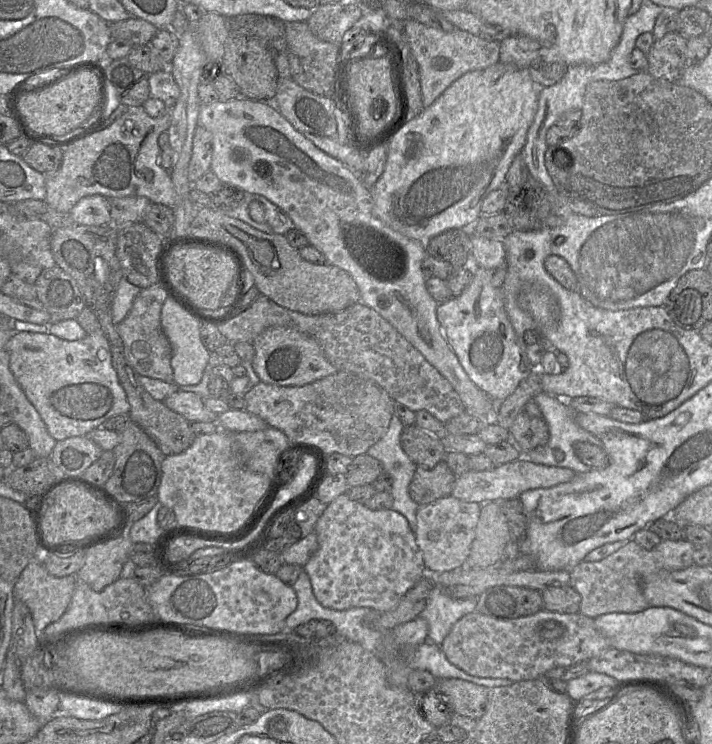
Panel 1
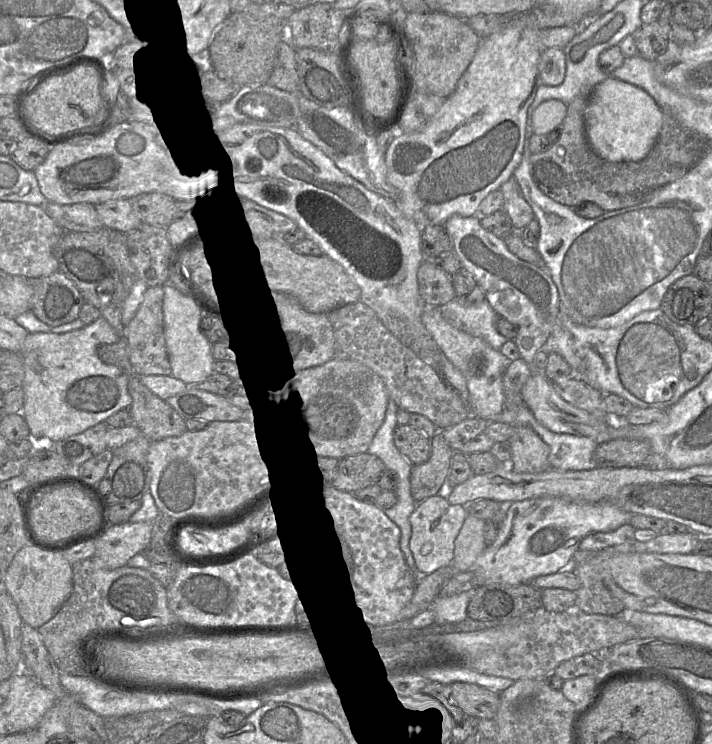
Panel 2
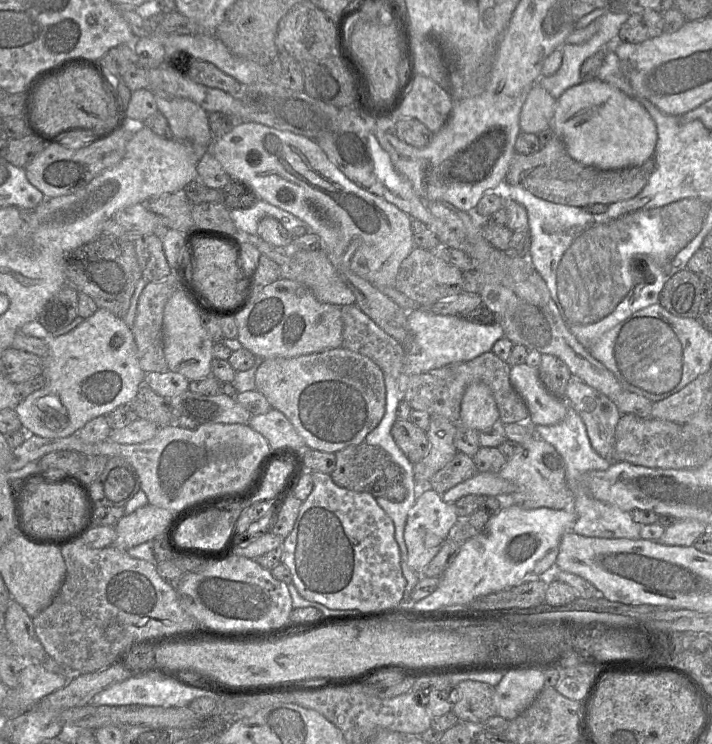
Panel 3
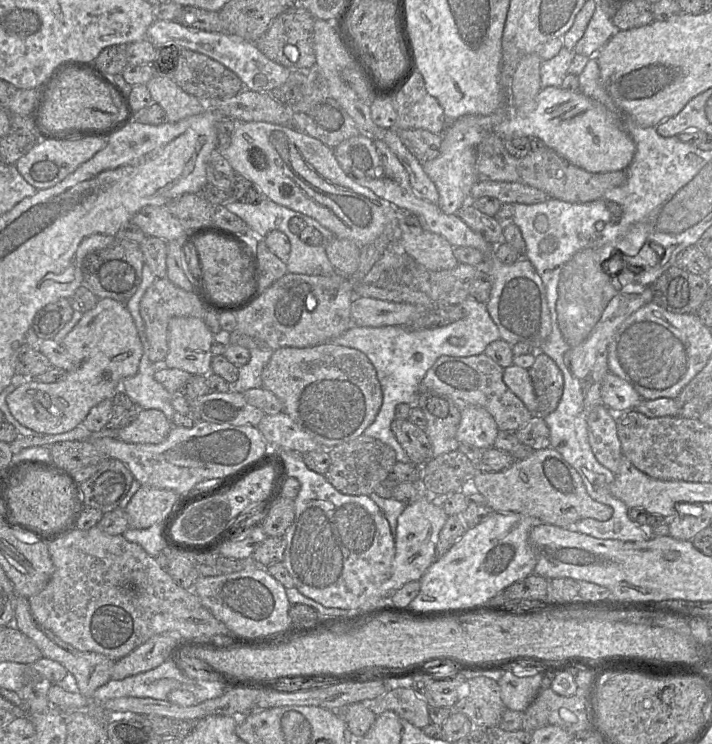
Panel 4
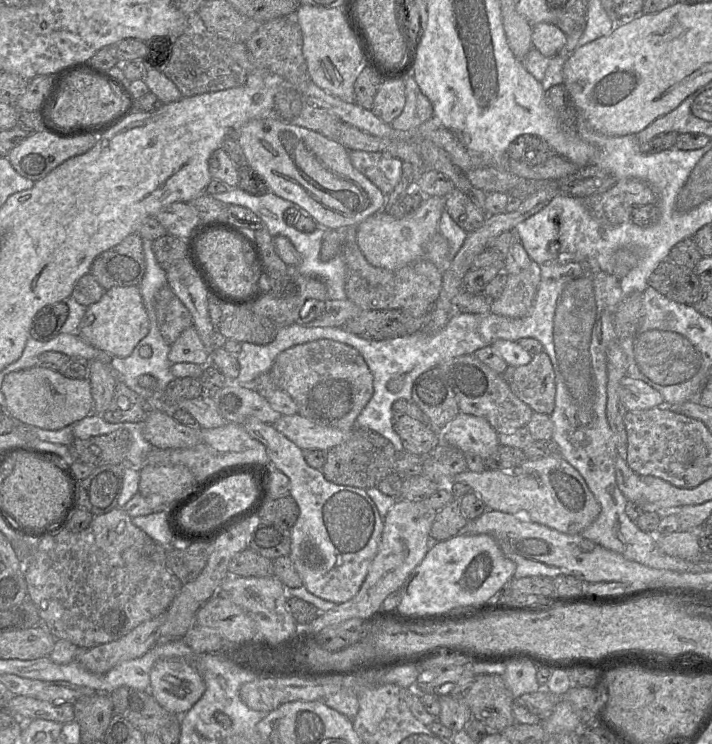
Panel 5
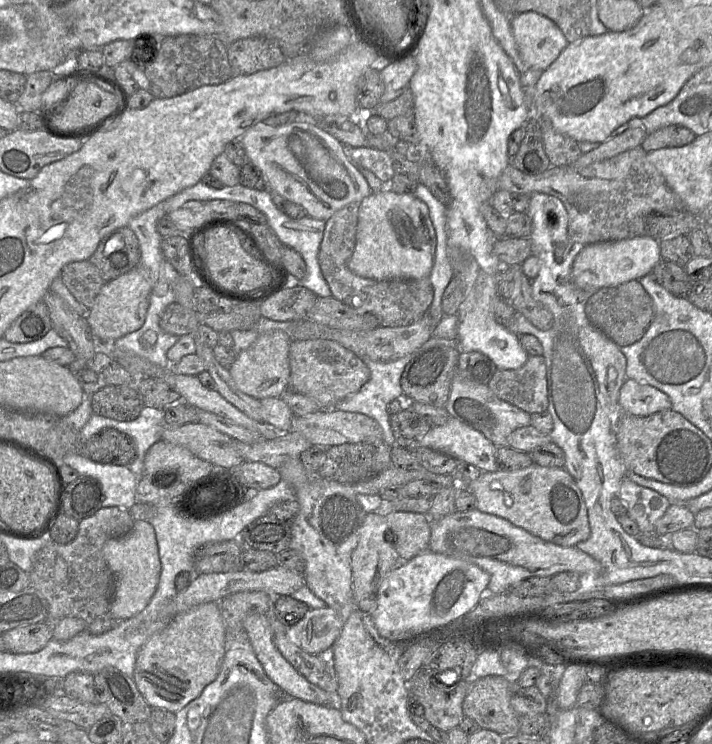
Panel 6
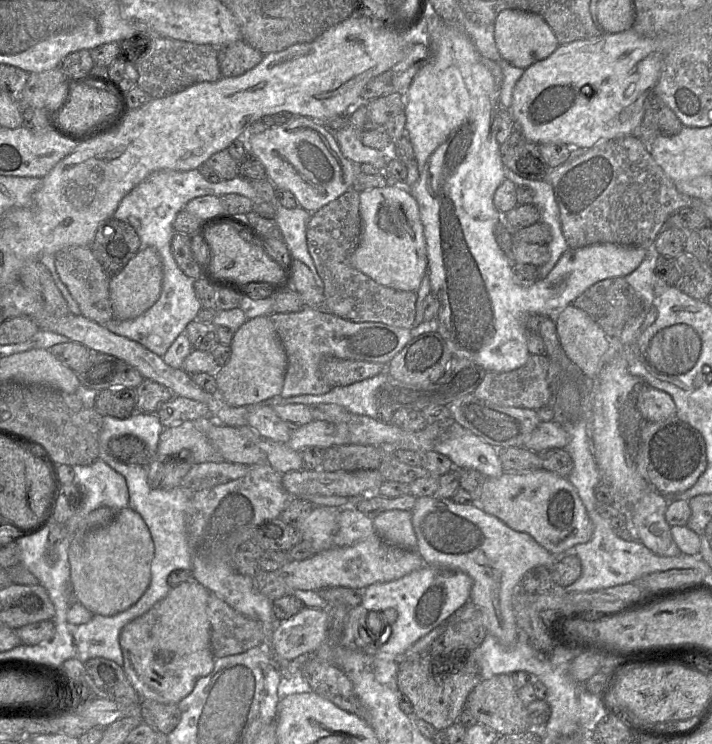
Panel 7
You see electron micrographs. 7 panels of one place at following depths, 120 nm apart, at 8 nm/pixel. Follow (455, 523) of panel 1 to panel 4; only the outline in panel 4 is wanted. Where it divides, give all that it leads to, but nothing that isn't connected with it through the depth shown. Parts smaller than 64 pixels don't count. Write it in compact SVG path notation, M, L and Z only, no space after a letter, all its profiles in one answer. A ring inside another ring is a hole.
M426 494L413 504L407 505L397 521L395 556L391 567L390 578L379 589L382 602L390 601L391 595L404 584L420 580L425 571L436 560L436 544L439 532L444 526L448 515L442 507L435 506L428 500Z

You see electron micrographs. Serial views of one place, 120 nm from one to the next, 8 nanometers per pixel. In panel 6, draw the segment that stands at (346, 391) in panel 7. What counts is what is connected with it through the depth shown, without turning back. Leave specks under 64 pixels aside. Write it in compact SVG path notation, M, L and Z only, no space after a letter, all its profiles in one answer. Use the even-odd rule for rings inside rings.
M410 355L391 362L373 361L364 359L364 363L370 369L370 379L359 391L353 393L336 403L333 408L340 411L348 411L365 414L374 419L382 429L382 439L392 448L396 446L395 438L391 428L390 415L387 412L387 405L395 399L403 399L404 392L401 387L401 376L405 366L410 360Z

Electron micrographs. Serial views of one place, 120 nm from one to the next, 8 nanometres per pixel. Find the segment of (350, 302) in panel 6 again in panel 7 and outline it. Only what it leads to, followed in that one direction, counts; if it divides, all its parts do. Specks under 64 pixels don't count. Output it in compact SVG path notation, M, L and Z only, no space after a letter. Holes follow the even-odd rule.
M350 188L310 213L306 228L307 247L324 283L326 310L353 322L380 322L408 329L414 327L417 292L380 285L349 264L349 257L361 238L360 192Z

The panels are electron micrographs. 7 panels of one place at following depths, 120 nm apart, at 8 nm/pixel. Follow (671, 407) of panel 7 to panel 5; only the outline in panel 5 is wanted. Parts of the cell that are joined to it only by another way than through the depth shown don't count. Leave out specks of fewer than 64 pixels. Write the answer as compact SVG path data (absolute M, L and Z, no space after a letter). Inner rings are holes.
M624 376L620 381L619 397L626 411L641 411L665 404L659 391L642 380Z

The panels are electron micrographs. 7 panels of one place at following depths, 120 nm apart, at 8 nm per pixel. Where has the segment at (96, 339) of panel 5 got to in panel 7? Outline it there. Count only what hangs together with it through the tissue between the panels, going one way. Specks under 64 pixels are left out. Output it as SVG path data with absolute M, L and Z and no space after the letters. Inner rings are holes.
M142 247L127 265L109 281L110 299L117 320L132 320L146 312L158 300L163 281L163 264L153 247Z

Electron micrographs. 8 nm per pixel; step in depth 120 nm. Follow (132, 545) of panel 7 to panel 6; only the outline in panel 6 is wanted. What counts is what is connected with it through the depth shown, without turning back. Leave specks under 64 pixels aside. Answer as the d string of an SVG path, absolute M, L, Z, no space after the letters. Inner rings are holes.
M136 520L129 533L108 540L102 551L114 576L111 615L115 620L123 621L140 613L156 591L161 574L161 561L155 530L148 521Z

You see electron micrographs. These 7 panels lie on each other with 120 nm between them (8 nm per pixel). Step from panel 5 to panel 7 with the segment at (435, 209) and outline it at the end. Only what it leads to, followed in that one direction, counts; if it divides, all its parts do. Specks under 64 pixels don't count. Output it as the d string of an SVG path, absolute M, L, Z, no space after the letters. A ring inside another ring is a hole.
M388 184L360 192L361 238L349 264L380 285L416 292L428 271L419 206L410 192Z

